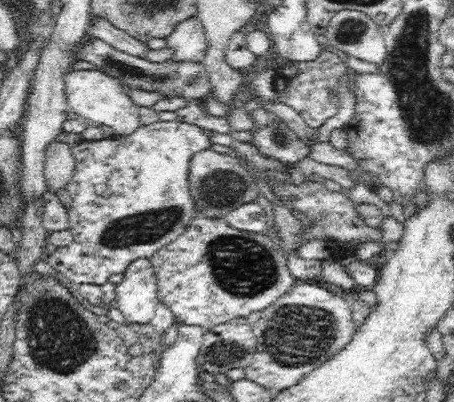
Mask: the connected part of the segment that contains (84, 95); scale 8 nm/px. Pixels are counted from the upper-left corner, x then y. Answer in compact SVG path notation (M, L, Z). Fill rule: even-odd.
M97 69L70 70L65 76L65 96L69 109L91 124L111 126L116 135L133 134L141 126L139 108L116 78Z

